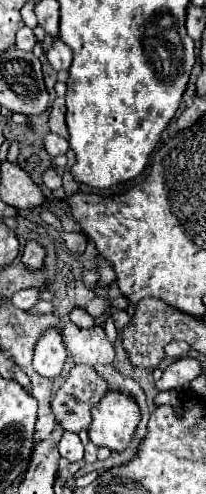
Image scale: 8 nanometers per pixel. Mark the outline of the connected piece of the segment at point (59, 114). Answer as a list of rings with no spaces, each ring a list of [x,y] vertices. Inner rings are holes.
[[[55,97],[53,105],[51,105],[51,113],[49,113],[49,127],[53,133],[67,137],[67,127],[65,127],[65,99],[63,97]]]

